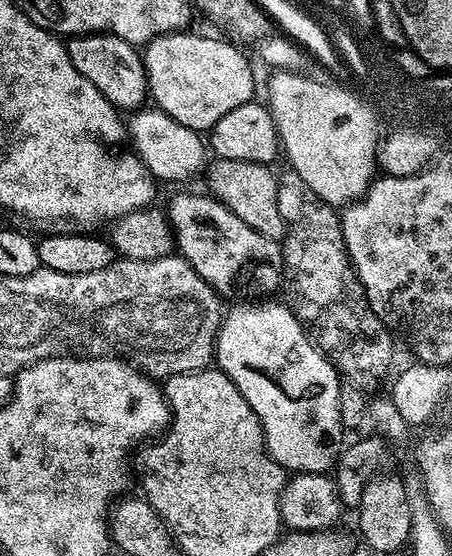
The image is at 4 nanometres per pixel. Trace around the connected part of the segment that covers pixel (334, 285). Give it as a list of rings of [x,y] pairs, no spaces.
[[[284,172],[279,180],[277,210],[281,210],[281,218],[287,224],[281,247],[285,280],[291,283],[290,307],[307,329],[312,344],[330,360],[340,377],[362,388],[364,393],[374,393],[374,388],[392,375],[391,359],[395,356],[392,333],[373,314],[359,275],[351,265],[340,213],[313,194],[307,183],[299,184],[302,179],[295,180],[297,173]]]

